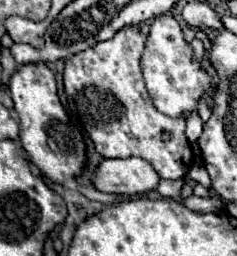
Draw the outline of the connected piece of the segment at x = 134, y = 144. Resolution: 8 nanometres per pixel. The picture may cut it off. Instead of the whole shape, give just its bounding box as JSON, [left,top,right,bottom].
[64,26,194,180]

